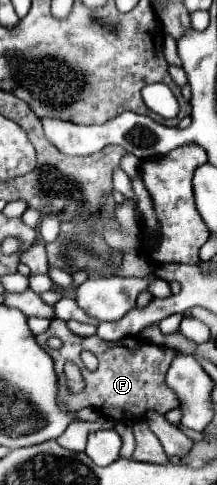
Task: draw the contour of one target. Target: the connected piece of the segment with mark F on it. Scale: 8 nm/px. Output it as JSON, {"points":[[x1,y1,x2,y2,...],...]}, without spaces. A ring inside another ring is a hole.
{"points":[[52,319,50,327,44,333,34,335,34,339,54,359,54,371,58,375,58,405,64,411,68,411,68,401,70,401,70,411,78,411,82,407,100,407,98,411,102,411,102,415,106,415,106,417,112,417,112,421,132,421,132,419,142,419,148,411,156,411,156,413,164,415,170,409,176,409,180,405,178,397,174,395,174,391,170,391,170,387,164,381,166,371,168,371,174,355,178,353,172,347,152,345,140,337,124,337,114,343,100,341,96,335,84,339,84,337,78,337,72,331,68,331,66,321,62,321,62,319],[48,337,58,337,62,341,62,347,58,351,54,351,50,347,46,349],[82,351,92,351,98,357,100,363,98,363,96,371,88,371,84,367,84,363,80,359],[66,361,72,361,74,365,78,365,78,369,82,371,82,377,86,381,86,389,78,395,72,395,66,387,66,379,62,373,62,367]]}

